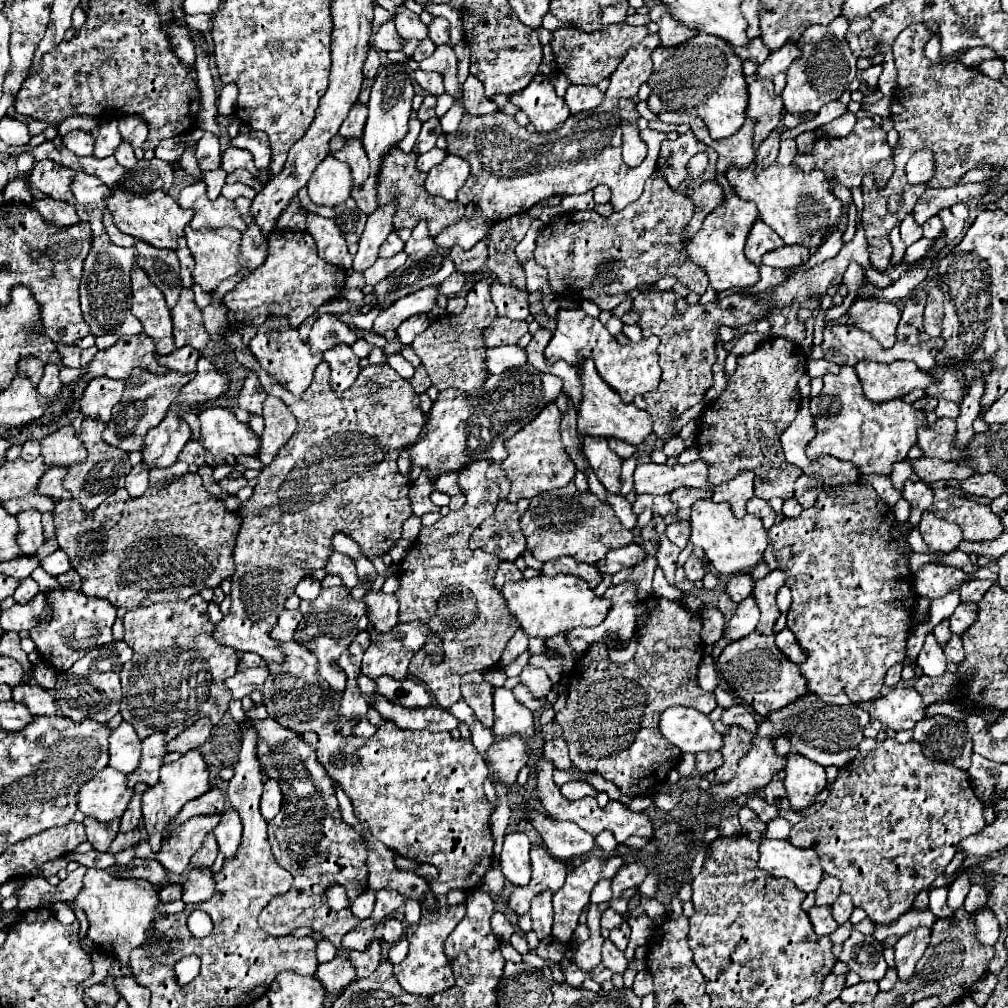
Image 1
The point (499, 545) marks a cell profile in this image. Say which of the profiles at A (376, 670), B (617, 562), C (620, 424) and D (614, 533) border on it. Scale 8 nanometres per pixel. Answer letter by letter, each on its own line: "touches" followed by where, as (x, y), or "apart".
A: apart
B: apart
C: apart
D: touches (522, 531)

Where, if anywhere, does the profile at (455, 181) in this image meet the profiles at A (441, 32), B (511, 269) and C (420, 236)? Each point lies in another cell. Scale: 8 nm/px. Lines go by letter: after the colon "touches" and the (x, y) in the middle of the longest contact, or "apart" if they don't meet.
A: apart
B: apart
C: apart

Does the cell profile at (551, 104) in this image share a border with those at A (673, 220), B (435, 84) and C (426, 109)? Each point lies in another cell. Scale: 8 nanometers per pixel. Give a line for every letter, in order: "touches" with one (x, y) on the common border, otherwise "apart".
A: apart
B: apart
C: apart

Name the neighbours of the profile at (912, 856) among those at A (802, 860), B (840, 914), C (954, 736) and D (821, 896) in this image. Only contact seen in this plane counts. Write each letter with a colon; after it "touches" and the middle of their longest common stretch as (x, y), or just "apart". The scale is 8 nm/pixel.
A: touches (810, 848)
B: touches (850, 896)
C: touches (935, 758)
D: touches (835, 877)

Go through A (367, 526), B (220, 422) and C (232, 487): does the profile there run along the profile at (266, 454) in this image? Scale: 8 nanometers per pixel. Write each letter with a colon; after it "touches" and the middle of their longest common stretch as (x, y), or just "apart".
A: touches (292, 433)
B: touches (259, 446)
C: apart

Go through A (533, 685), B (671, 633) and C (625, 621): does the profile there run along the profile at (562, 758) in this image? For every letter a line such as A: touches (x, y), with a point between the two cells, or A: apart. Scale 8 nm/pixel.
A: apart
B: touches (567, 750)
C: apart

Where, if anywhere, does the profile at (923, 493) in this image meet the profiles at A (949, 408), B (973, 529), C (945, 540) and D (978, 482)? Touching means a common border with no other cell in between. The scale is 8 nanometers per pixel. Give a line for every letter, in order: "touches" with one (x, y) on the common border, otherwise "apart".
A: apart
B: touches (933, 500)
C: touches (921, 516)
D: apart

